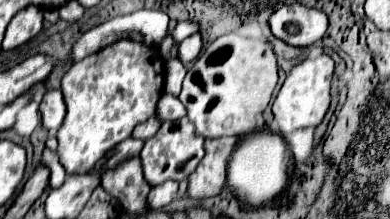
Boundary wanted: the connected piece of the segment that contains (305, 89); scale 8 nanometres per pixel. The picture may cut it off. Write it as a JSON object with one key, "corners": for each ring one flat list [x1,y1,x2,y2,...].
{"corners":[[322,53,318,57,308,57,304,61,300,61,296,67,292,67,292,71,288,73,284,85,280,87,274,103,272,103,272,113,274,113,274,125,278,129,278,133,288,135,296,129,304,129,304,127,316,127,322,117,328,111,330,105,330,81,332,81,332,73,334,73,334,61,330,55]]}

